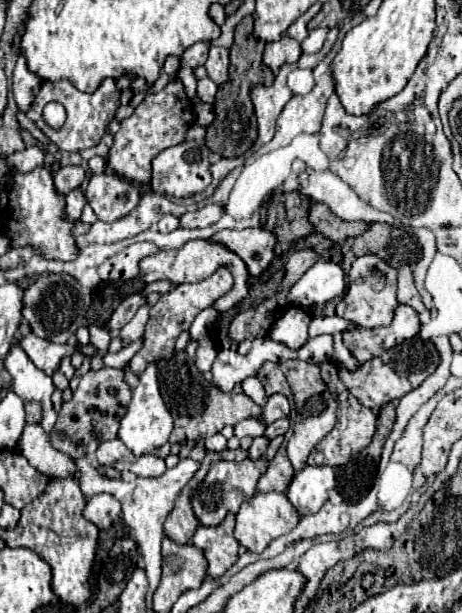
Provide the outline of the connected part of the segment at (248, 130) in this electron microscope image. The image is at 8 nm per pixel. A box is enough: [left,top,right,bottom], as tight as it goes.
[206,17,274,157]

